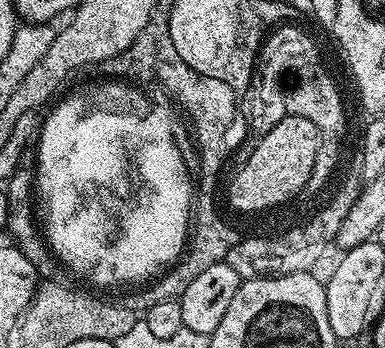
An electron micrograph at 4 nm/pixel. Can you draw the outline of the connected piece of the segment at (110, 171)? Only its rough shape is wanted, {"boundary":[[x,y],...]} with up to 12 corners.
{"boundary":[[105,80],[36,143],[70,275],[145,284],[186,180],[166,112]]}

